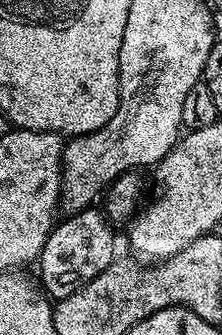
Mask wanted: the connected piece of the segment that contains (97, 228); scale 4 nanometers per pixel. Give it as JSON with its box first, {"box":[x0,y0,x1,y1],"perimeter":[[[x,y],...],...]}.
{"box":[37,210,117,301],"perimeter":[[[95,210],[77,211],[63,217],[67,219],[60,218],[41,249],[37,260],[37,279],[52,300],[58,301],[69,297],[69,293],[77,293],[77,289],[89,285],[97,273],[104,271],[117,258],[116,228],[102,210]]]}

